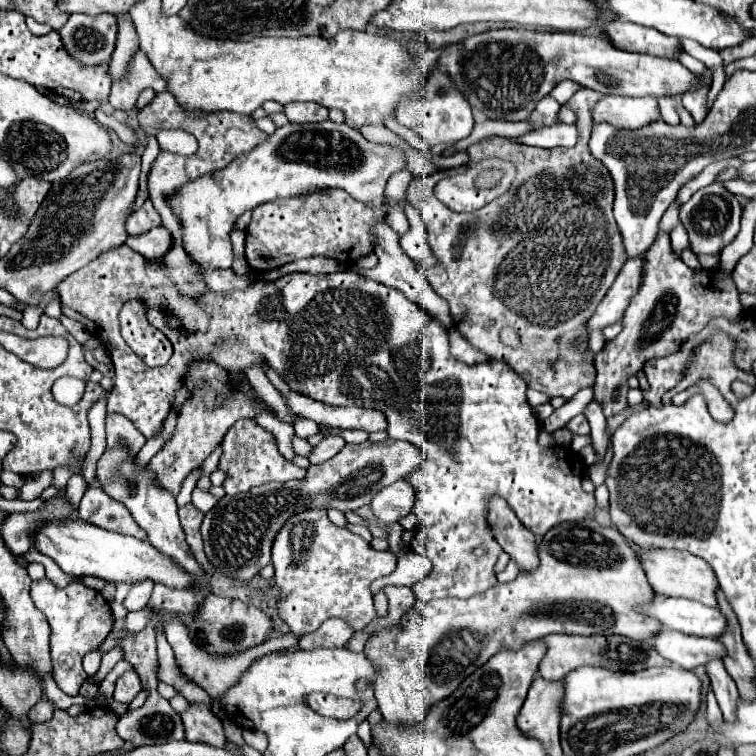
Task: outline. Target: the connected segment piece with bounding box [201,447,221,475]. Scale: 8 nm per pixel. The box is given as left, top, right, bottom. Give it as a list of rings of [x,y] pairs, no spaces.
[[[221,447],[215,449],[215,453],[211,457],[207,457],[207,461],[203,463],[201,467],[201,475],[211,475],[215,469],[217,469],[217,463],[219,463],[219,457],[221,457]]]

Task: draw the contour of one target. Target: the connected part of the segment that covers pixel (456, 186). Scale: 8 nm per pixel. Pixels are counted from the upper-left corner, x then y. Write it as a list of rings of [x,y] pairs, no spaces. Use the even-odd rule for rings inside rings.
[[[489,159],[489,161],[481,161],[477,165],[473,165],[473,169],[467,169],[459,175],[441,179],[435,185],[435,195],[439,201],[443,201],[451,211],[475,211],[481,209],[483,205],[491,203],[493,199],[497,199],[499,195],[503,195],[515,175],[515,167],[507,161],[499,161],[499,159]],[[487,167],[501,167],[501,181],[495,187],[489,189],[479,189],[475,185],[477,177],[481,175],[481,171],[485,171]]]

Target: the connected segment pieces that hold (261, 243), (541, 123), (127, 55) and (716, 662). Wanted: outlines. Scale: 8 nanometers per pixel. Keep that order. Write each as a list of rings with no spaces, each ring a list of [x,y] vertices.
[[[317,189],[303,197],[261,203],[253,209],[253,219],[247,227],[245,255],[257,271],[279,269],[289,261],[313,255],[327,255],[343,265],[353,265],[359,257],[373,251],[373,225],[379,219],[377,215],[377,211],[367,209],[343,189]]]
[[[549,95],[543,97],[543,101],[539,101],[539,105],[535,107],[535,113],[531,113],[531,117],[529,117],[533,131],[561,123],[559,121],[559,109],[561,109],[561,105],[553,97],[549,97]]]
[[[119,13],[117,17],[117,45],[109,63],[109,75],[113,81],[119,81],[123,77],[127,77],[127,69],[131,59],[135,57],[135,53],[139,51],[139,35],[135,31],[133,21],[129,19],[129,13]]]
[[[713,657],[707,661],[705,667],[707,667],[707,675],[711,679],[711,689],[723,711],[723,717],[727,717],[727,721],[731,721],[731,717],[735,717],[735,701],[739,699],[737,685],[731,679],[731,675],[725,671],[721,659]]]

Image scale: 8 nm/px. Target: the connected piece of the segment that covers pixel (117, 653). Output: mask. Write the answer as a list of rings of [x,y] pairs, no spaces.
[[[111,649],[111,651],[107,651],[105,655],[103,655],[103,661],[101,661],[101,667],[99,667],[99,673],[95,675],[95,677],[91,677],[91,681],[101,681],[103,677],[105,677],[105,673],[109,673],[113,667],[115,667],[115,663],[117,661],[121,661],[123,659],[123,653],[121,653],[121,649]]]

